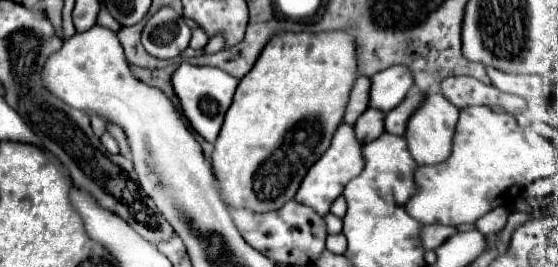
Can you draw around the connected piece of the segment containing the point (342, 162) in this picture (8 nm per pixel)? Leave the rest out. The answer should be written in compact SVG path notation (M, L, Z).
M341 123L333 141L331 141L331 147L327 149L327 153L323 153L323 157L307 171L307 177L303 179L299 193L295 195L295 201L313 207L319 215L327 215L331 203L343 193L345 185L363 171L365 161L363 161L361 147L363 147L363 143L355 137L355 125Z

